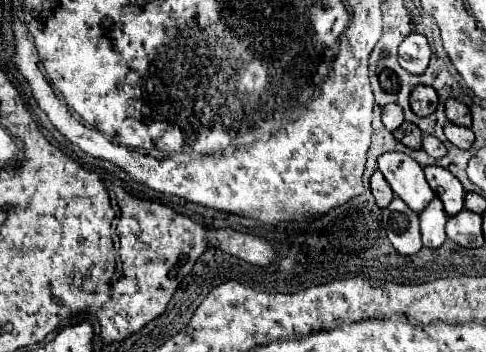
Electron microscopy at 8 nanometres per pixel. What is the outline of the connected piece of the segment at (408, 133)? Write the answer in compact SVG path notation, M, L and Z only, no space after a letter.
M404 122L398 130L394 130L394 138L400 140L402 144L406 144L408 148L414 148L414 150L422 148L422 132L412 122Z

